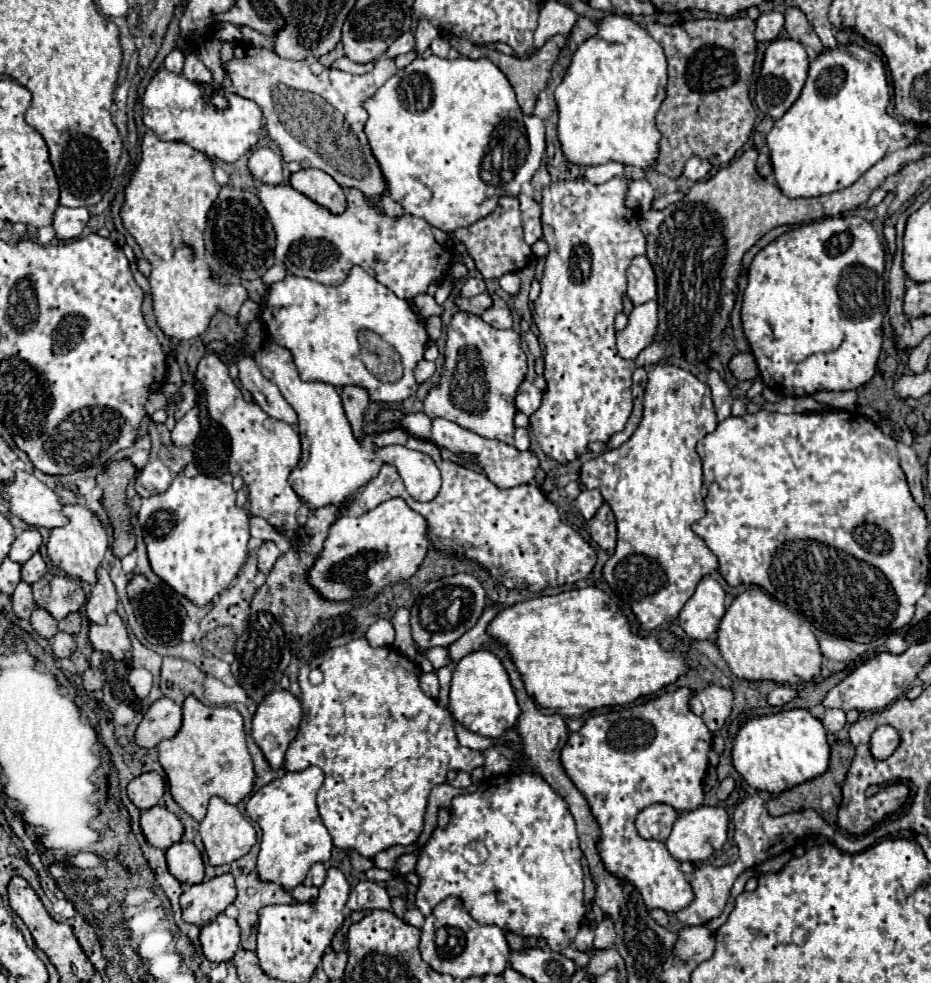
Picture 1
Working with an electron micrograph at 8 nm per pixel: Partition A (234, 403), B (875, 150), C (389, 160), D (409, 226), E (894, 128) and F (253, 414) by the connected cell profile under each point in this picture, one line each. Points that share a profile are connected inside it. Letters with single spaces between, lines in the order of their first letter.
A F
B E
C
D

